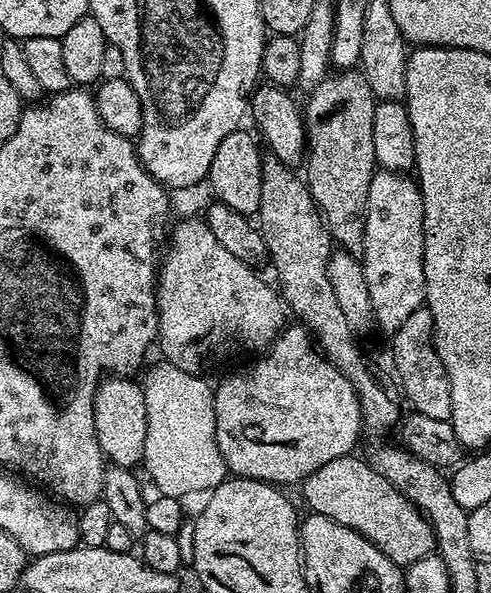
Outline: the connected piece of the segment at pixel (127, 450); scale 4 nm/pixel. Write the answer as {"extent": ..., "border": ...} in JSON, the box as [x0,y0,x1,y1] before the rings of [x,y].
{"extent":[94,376,147,470],"border":[[[107,376],[98,385],[94,396],[94,422],[103,458],[110,465],[133,470],[143,464],[144,439],[147,434],[145,391],[138,381],[130,377]]]}

